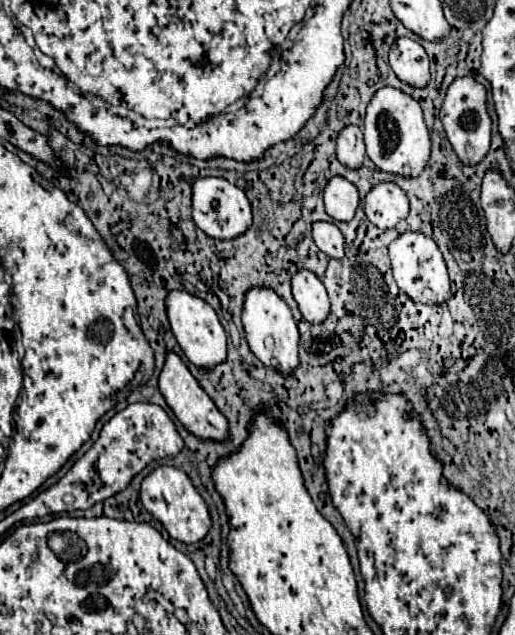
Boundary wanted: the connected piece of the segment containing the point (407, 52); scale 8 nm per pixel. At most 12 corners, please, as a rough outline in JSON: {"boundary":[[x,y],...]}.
{"boundary":[[397,39],[389,65],[403,83],[427,87],[429,57],[413,39]]}

